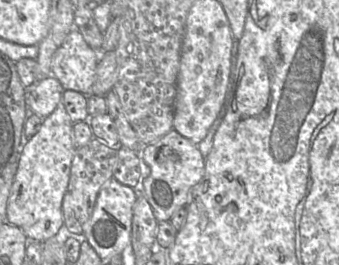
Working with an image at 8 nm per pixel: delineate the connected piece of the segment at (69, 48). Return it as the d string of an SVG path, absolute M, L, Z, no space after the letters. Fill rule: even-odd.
M72 29L52 57L52 76L49 77L56 78L64 90L92 96L99 54L86 43L78 30Z

